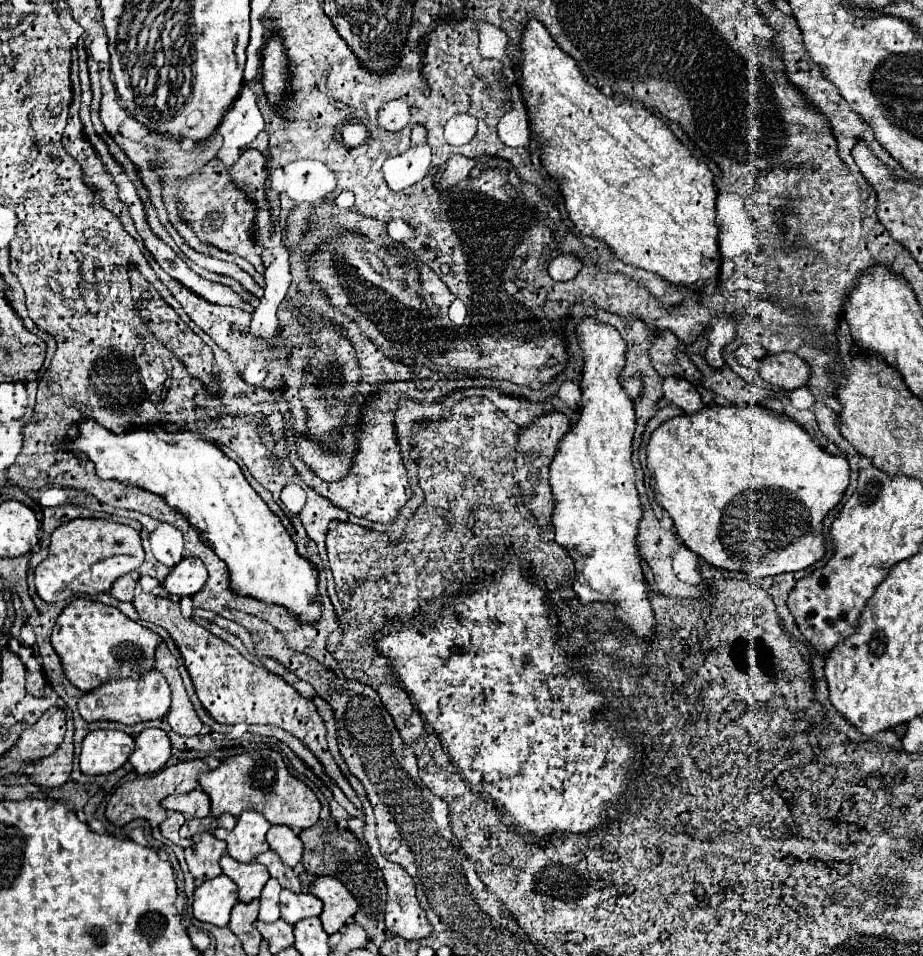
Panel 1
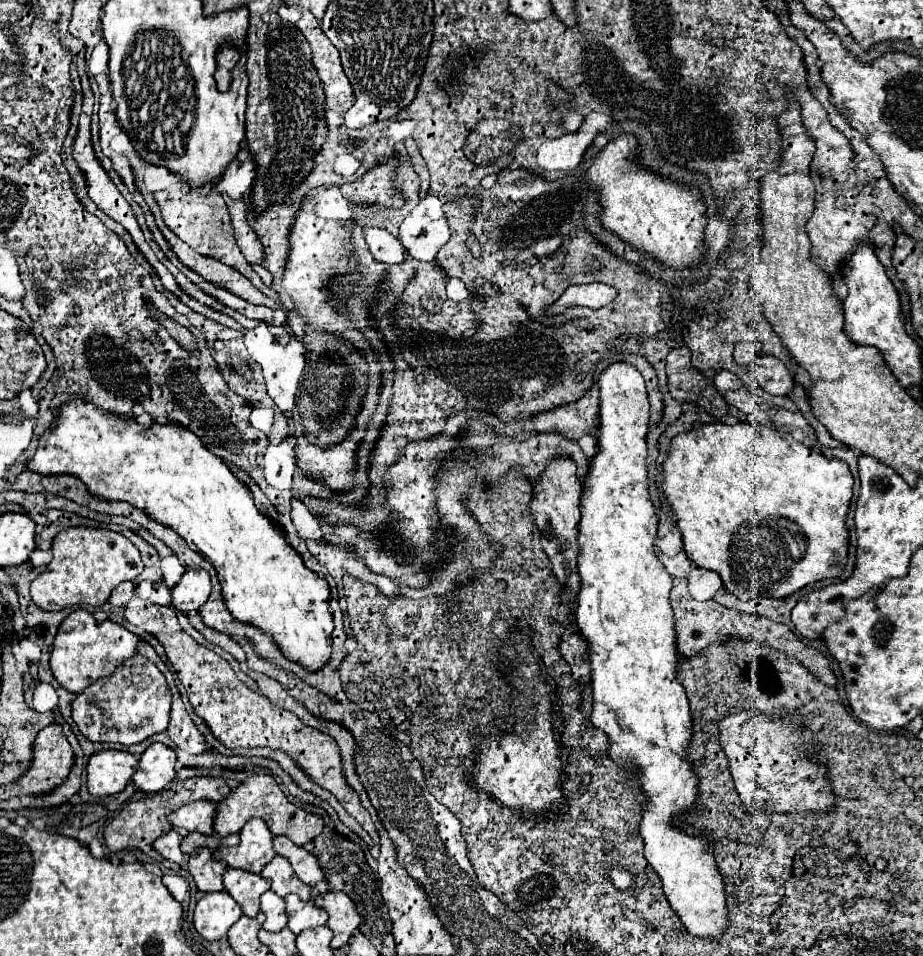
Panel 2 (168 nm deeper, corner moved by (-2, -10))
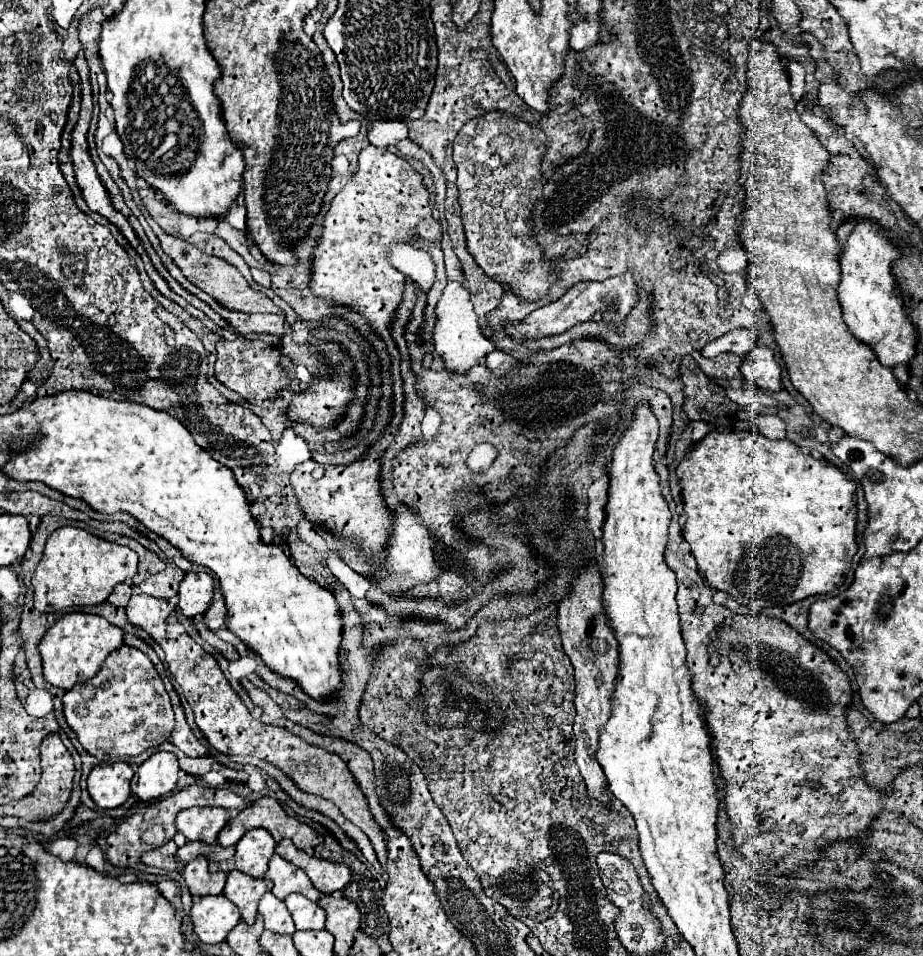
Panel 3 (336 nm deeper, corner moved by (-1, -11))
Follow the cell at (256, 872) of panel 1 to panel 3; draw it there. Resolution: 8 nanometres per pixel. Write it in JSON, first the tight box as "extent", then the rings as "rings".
{"extent":[224,870,272,924],"rings":[[[232,870],[224,886],[224,896],[240,908],[244,922],[254,924],[254,918],[258,914],[258,902],[270,888],[272,884],[266,878],[252,878],[248,874]]]}

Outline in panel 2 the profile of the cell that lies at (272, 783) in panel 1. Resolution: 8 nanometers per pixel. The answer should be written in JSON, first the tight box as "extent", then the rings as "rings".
{"extent":[213,775,323,845],"rings":[[[251,775],[251,777],[247,777],[239,785],[237,791],[231,791],[231,795],[227,799],[217,803],[217,817],[215,817],[215,825],[213,825],[215,833],[219,837],[239,833],[251,817],[261,817],[267,823],[267,827],[273,835],[285,835],[285,837],[293,839],[295,845],[307,845],[323,831],[323,819],[313,815],[313,813],[307,813],[307,811],[299,809],[293,803],[289,803],[287,797],[283,795],[279,783],[271,775]]]}

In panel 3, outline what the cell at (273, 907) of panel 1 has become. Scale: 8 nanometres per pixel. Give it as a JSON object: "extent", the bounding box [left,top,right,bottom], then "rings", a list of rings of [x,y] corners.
{"extent":[258,892,294,934],"rings":[[[266,892],[258,904],[258,912],[264,916],[264,928],[278,934],[292,934],[294,922],[282,900],[278,900],[272,892]]]}

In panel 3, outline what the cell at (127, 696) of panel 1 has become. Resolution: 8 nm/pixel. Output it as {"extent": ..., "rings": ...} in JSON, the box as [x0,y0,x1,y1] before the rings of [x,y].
{"extent":[62,646,174,758],"rings":[[[122,646],[114,650],[110,660],[102,666],[102,670],[92,680],[76,684],[72,690],[68,690],[62,702],[64,702],[64,716],[68,726],[76,732],[84,750],[96,758],[102,758],[106,754],[138,756],[144,750],[166,742],[170,738],[170,732],[174,730],[174,712],[172,712],[170,698],[164,690],[162,678],[158,676],[150,658],[130,646]]]}

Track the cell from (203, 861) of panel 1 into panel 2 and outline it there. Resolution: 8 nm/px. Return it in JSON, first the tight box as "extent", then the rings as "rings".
{"extent":[187,849,227,893],"rings":[[[195,849],[191,853],[191,859],[187,863],[187,871],[193,875],[195,885],[201,893],[213,893],[213,891],[223,891],[223,873],[227,865],[223,861],[215,861],[211,857],[211,849]]]}

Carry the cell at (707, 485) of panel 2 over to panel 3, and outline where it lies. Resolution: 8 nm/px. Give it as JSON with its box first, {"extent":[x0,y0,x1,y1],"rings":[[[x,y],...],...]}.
{"extent":[676,430,856,608],"rings":[[[744,430],[744,432],[710,432],[700,442],[696,442],[686,458],[676,468],[678,482],[682,486],[682,504],[686,514],[684,524],[684,540],[690,544],[690,550],[698,562],[700,574],[714,590],[724,590],[730,598],[738,604],[768,608],[768,606],[786,606],[798,600],[804,600],[812,594],[826,594],[834,592],[842,582],[846,568],[850,566],[852,556],[856,554],[856,482],[840,472],[828,460],[818,460],[810,454],[804,454],[794,442],[790,440],[770,440],[758,432]]]}

